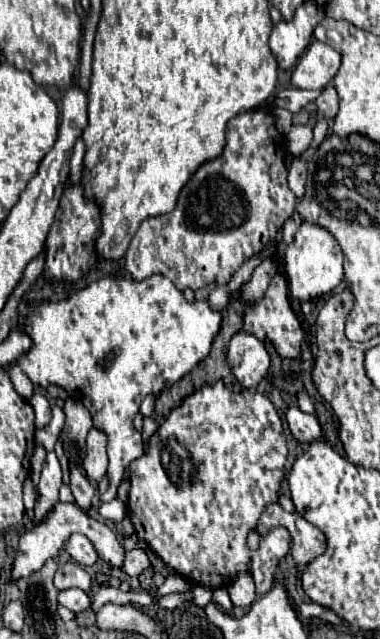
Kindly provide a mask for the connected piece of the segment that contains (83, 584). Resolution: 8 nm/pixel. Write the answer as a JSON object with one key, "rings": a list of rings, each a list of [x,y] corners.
{"rings":[[[67,561],[63,563],[57,573],[55,573],[55,589],[63,591],[63,589],[71,589],[71,587],[79,587],[83,591],[91,591],[91,575],[87,573],[85,567],[81,567],[75,561]]]}

